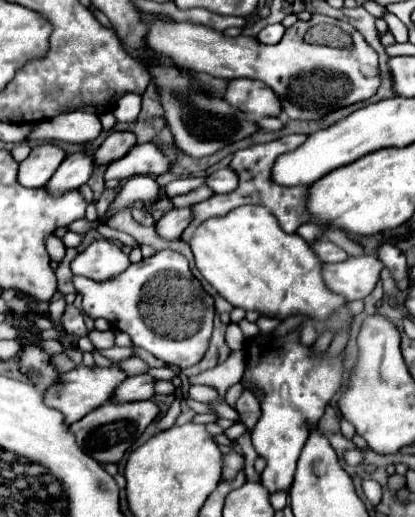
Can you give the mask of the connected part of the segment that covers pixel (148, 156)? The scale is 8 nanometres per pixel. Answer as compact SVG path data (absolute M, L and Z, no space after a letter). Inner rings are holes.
M147 142L147 144L137 144L133 150L129 150L123 158L119 160L113 160L105 174L103 174L103 180L111 180L111 178L117 178L117 180L127 180L127 178L133 178L133 176L159 176L159 174L165 174L169 172L169 160L167 156L163 156L163 152L153 144L153 142Z

